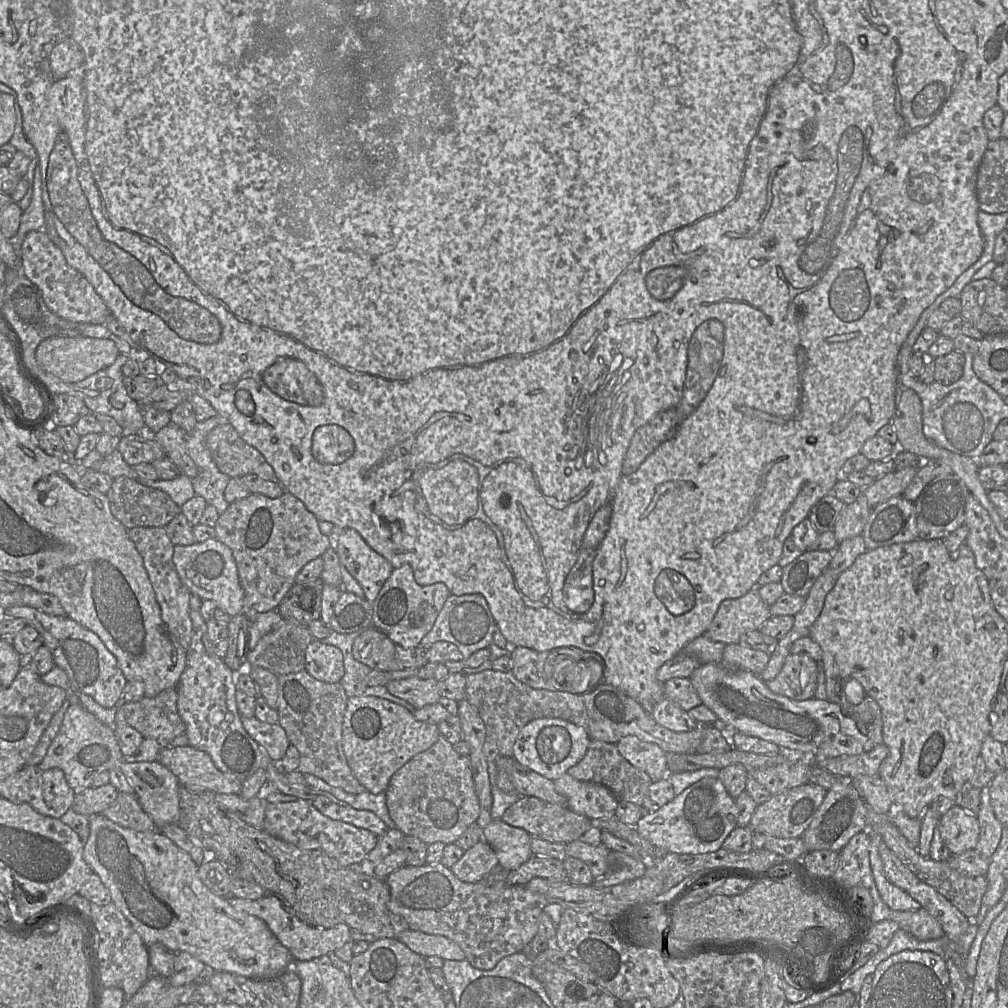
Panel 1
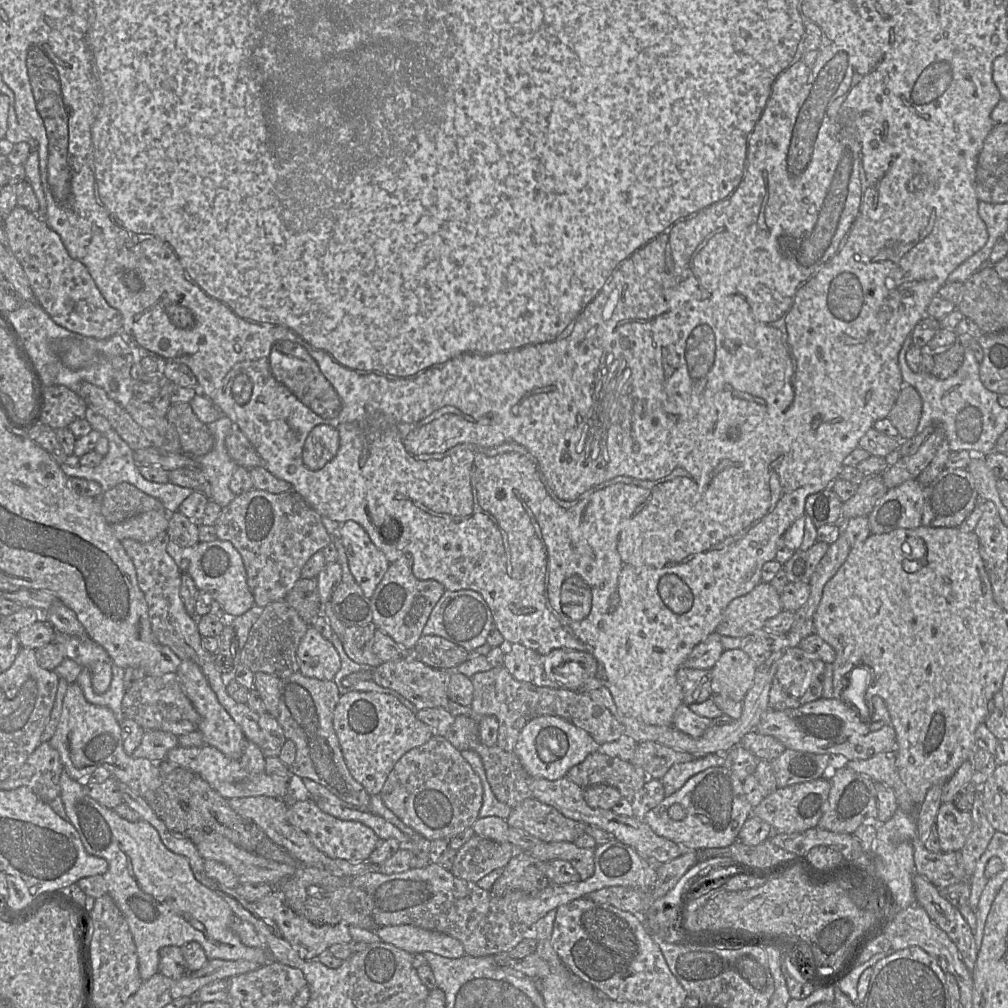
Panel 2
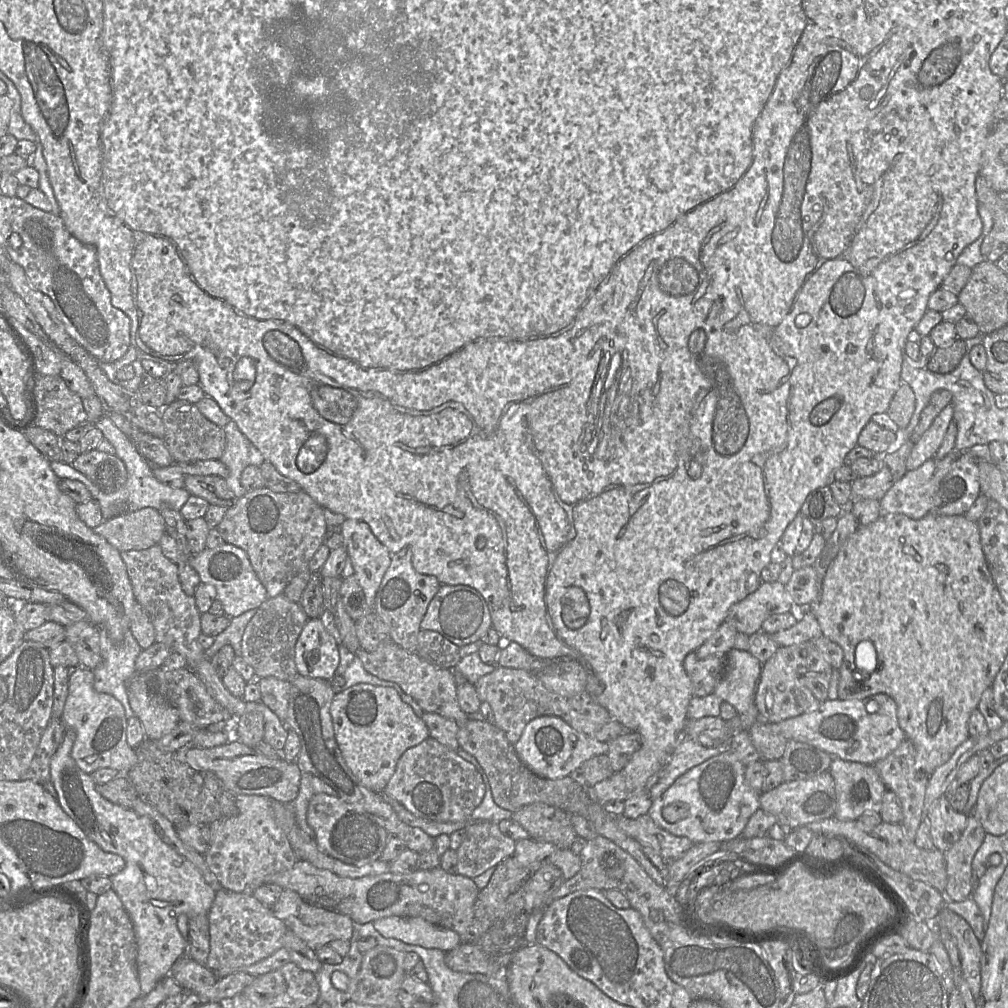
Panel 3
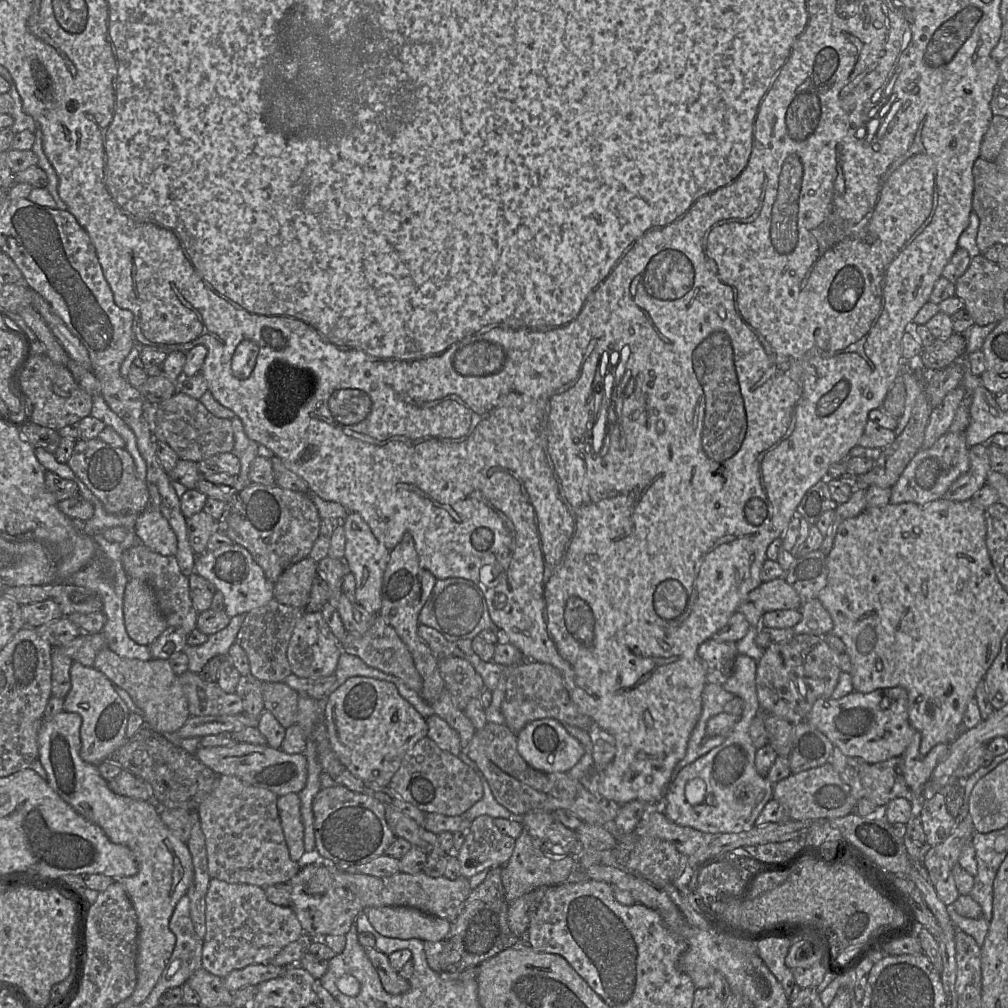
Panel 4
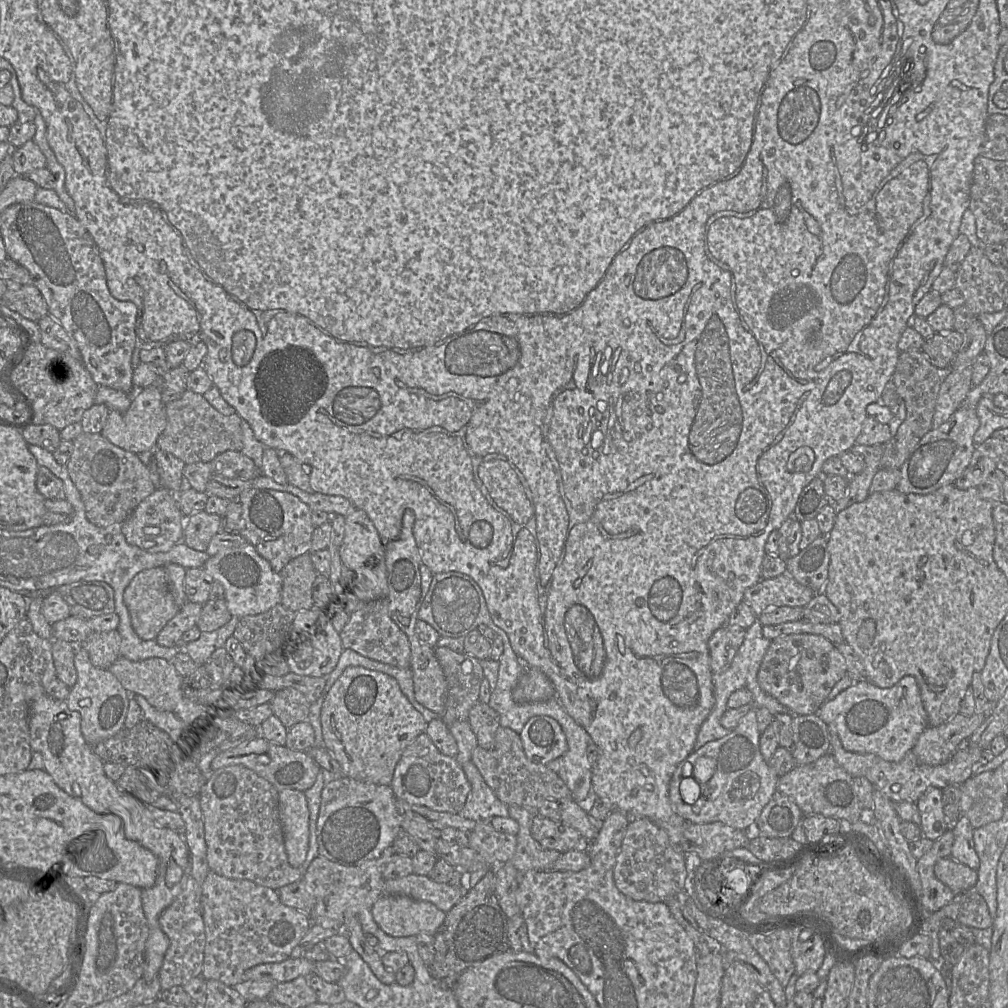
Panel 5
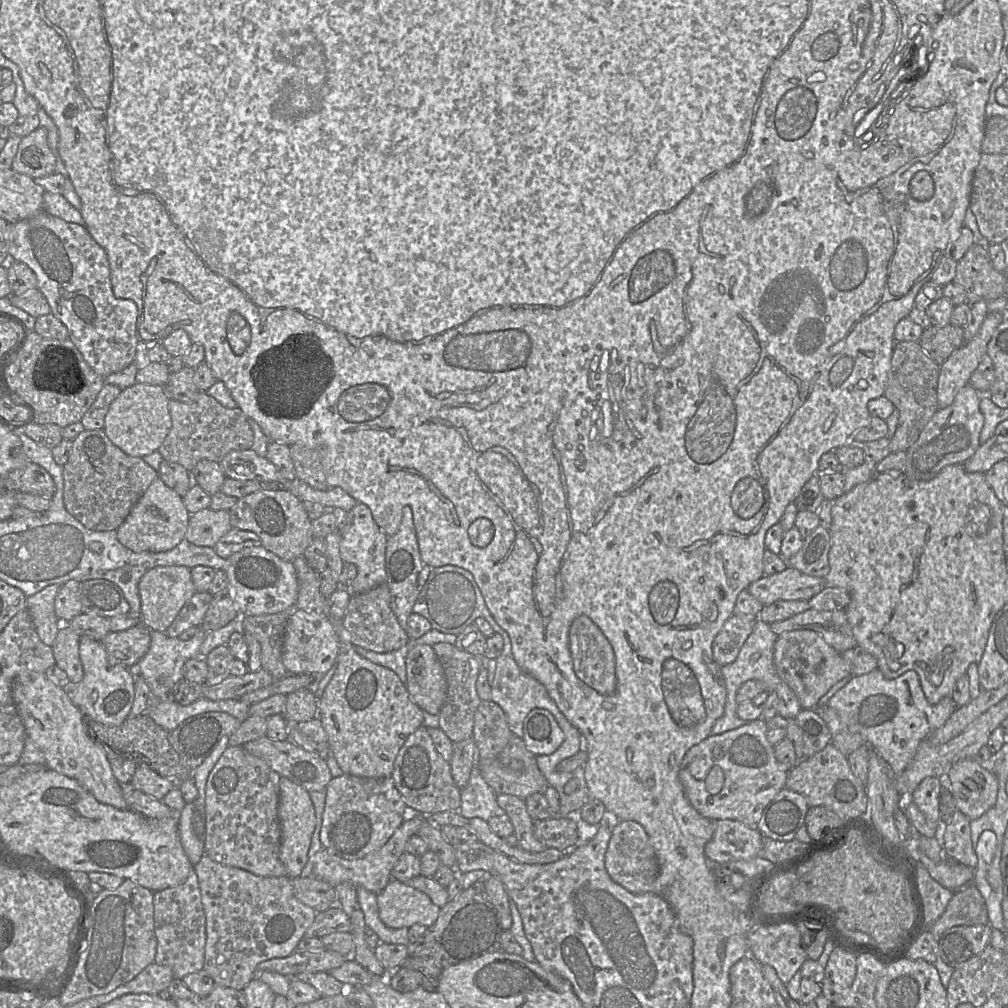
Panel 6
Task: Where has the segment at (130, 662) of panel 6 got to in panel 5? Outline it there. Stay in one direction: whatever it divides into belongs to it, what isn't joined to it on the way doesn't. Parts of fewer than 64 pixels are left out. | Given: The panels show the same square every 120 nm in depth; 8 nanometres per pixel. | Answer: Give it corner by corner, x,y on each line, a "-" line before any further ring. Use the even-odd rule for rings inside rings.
117,630
94,632
76,647
87,651
91,663
97,668
108,669
120,657
121,636

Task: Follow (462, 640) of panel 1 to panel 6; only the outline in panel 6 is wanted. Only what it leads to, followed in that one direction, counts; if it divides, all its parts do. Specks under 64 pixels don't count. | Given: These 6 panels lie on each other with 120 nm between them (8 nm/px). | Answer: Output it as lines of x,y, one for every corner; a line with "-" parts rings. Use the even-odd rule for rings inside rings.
444,565
432,568
430,575
420,592
412,612
427,618
432,629
447,634
459,635
466,627
473,624
478,617
483,617
495,633
507,637
507,632
495,621
473,575
466,569

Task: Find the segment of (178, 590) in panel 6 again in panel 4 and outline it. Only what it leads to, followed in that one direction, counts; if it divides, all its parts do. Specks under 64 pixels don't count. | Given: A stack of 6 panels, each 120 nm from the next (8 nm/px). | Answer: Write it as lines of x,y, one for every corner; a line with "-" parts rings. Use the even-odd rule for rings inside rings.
131,578
127,582
123,613
128,635
140,645
149,646
168,627
153,589
140,579

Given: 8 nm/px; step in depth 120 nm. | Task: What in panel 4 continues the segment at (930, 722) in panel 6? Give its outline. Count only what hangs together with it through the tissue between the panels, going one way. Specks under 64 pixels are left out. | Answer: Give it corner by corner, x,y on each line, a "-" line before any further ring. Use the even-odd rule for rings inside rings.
903,687
879,688
869,693
853,691
840,699
820,698
805,721
822,732
847,756
877,763
901,756
916,730
908,715
908,695

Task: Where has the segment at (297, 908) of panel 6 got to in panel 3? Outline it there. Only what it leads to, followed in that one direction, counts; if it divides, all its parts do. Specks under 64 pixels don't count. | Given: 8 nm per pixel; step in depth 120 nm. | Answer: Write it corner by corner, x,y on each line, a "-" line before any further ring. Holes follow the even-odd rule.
224,888
216,891
207,919
210,951
205,965
218,978
269,957
284,947
284,936
290,931
286,924
274,915
271,907
258,901
251,891
234,892

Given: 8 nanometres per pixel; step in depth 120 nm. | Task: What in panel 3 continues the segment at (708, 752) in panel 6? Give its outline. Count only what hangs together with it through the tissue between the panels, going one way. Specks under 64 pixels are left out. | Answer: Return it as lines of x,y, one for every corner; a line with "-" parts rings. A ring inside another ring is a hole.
736,648
730,649
725,658
724,675
713,693
743,714
754,704
762,663
749,651
-
727,750
711,757
679,776
657,799
653,800
648,815
662,829
686,837
694,844
706,842
727,842
741,836
749,818
760,808
760,794
745,781
746,766

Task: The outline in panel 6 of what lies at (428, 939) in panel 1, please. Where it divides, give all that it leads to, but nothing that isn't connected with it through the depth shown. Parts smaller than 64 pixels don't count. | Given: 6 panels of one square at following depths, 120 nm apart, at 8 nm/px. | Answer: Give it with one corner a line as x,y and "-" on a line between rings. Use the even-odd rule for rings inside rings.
390,879
377,894
379,916
391,928
414,924
431,926
438,918
440,908
424,892
397,879

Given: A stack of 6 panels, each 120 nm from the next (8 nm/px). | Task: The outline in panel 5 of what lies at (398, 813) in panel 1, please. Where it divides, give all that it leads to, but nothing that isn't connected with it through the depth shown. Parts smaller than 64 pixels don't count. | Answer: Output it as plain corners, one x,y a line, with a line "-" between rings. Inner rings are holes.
426,732
420,734
404,750
390,786
398,800
452,814
460,814
471,790
462,766
455,758
440,753

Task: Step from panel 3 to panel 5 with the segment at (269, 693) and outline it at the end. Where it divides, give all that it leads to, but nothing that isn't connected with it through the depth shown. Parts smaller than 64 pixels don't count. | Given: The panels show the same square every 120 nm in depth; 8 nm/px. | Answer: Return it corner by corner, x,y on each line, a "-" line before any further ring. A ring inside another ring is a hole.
286,688
273,691
270,701
265,703
270,703
273,715
275,715
287,729
290,729
299,722
308,722
311,704
306,700
305,696
296,689

